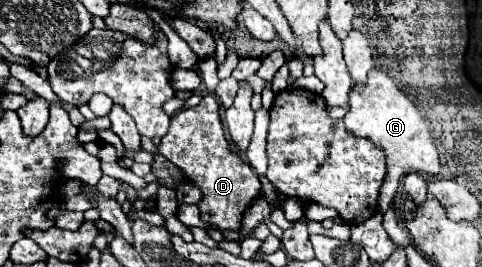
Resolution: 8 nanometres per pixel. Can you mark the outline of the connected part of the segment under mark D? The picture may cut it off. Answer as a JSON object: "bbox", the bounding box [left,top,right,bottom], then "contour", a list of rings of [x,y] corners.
{"bbox":[159,96,261,230],"contour":[[[205,96],[199,106],[187,108],[171,118],[171,128],[161,138],[159,154],[181,168],[185,176],[201,188],[203,200],[199,202],[199,210],[205,222],[211,222],[223,230],[241,228],[243,212],[259,196],[261,182],[253,168],[231,150],[219,120],[219,104],[213,96]]]}

